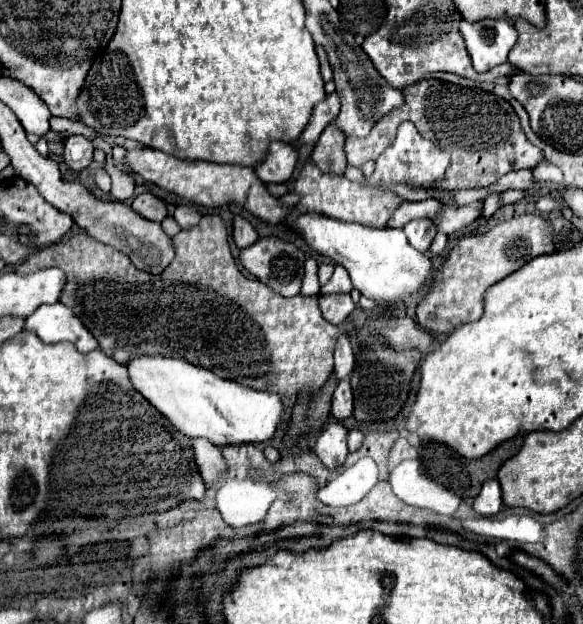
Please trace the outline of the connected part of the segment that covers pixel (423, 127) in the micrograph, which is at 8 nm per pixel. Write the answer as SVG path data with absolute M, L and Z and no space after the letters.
M436 79L418 81L402 89L402 93L406 103L394 109L394 113L382 117L382 121L374 125L370 137L346 139L344 153L348 165L362 167L366 161L376 161L380 153L394 141L396 129L402 121L414 121L422 137L450 153L450 165L444 179L430 185L430 189L484 189L494 185L502 175L518 169L532 169L544 159L544 153L526 139L512 105L494 93L458 87Z

